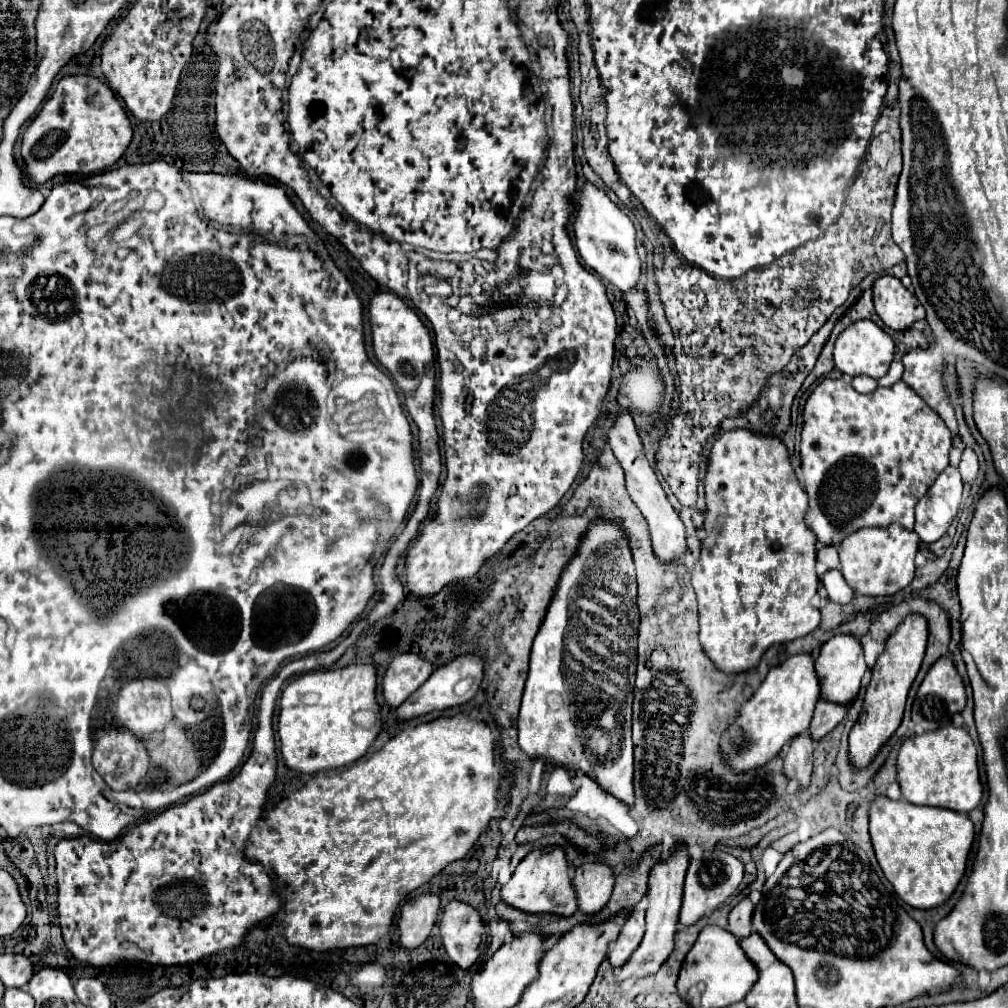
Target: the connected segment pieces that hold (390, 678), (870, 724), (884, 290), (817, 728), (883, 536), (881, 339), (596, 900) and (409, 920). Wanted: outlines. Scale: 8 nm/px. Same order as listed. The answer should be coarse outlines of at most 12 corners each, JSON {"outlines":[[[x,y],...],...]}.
{"outlines":[[[422,655],[392,659],[382,695],[400,707],[434,667]],[[904,617],[872,667],[850,761],[866,767],[898,729],[928,621]],[[892,275],[874,283],[880,319],[904,331],[924,319],[924,307]],[[820,699],[810,723],[816,743],[842,721],[848,709]],[[902,525],[858,529],[838,545],[862,595],[914,579],[920,537]],[[870,319],[852,323],[834,345],[834,367],[880,379],[894,341]],[[604,863],[576,869],[578,911],[596,915],[610,899],[614,871]],[[420,895],[402,905],[398,933],[416,949],[436,923],[440,899]]]}

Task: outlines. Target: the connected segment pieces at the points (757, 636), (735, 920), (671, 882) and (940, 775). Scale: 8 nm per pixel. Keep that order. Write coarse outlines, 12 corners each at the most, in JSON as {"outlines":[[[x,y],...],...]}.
{"outlines":[[[778,437],[708,455],[690,573],[718,669],[818,627],[808,497]],[[742,899],[728,915],[736,937],[752,933],[752,901]],[[676,845],[648,881],[646,935],[618,983],[648,977],[674,949],[688,869]],[[950,723],[908,737],[896,767],[908,803],[968,813],[978,751]]]}

